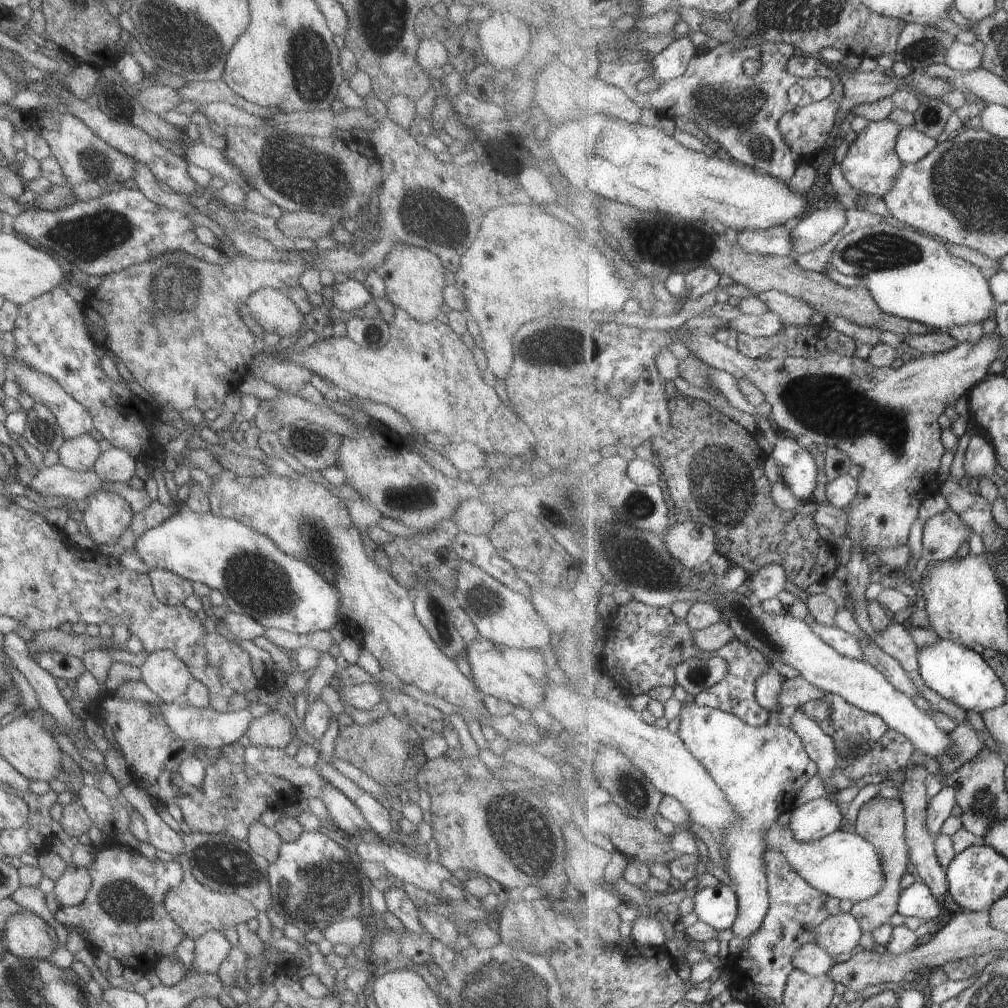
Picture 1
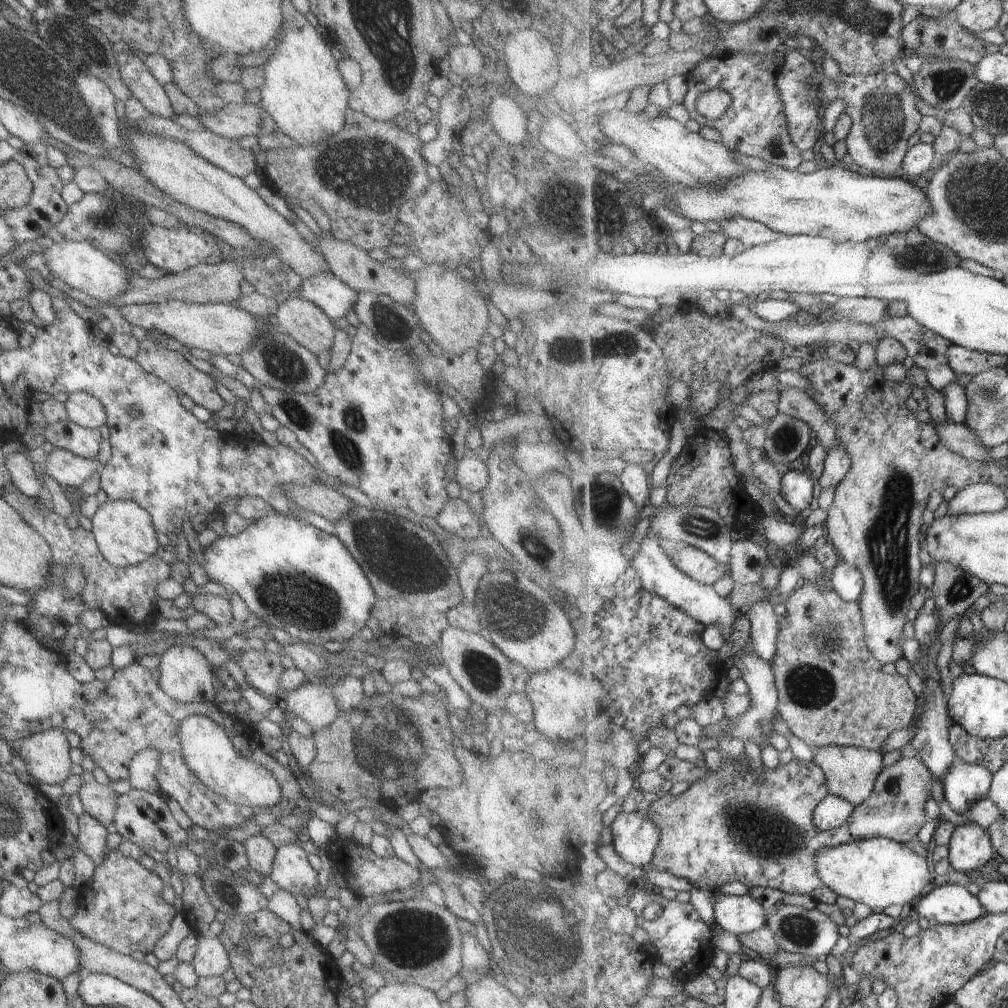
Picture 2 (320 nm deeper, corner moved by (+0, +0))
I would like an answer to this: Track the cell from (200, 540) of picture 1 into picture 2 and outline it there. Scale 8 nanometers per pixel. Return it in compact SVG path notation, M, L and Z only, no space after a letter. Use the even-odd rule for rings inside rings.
M267 513L248 523L236 535L219 536L211 546L203 549L203 562L198 563L207 573L209 581L217 582L227 593L238 594L248 612L305 645L345 641L358 636L359 630L370 616L374 594L371 583L361 572L359 564L355 564L355 558L335 535L325 533L300 518Z

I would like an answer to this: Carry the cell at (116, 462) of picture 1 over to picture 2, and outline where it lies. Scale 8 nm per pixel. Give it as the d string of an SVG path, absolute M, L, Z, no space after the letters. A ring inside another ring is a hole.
M53 447L41 463L43 472L61 487L79 487L93 472L100 472L101 465L95 459L86 459Z

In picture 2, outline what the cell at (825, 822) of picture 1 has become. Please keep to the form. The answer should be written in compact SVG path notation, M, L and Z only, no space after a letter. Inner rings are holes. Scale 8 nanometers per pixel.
M829 794L816 806L814 820L821 830L835 830L849 820L853 810L855 805L852 801L842 796Z

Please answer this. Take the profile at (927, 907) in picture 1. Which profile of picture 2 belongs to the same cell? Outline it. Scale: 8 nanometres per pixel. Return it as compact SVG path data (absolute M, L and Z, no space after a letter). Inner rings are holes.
M948 881L921 896L915 904L915 910L930 924L970 923L989 914L977 895L971 894L964 885Z

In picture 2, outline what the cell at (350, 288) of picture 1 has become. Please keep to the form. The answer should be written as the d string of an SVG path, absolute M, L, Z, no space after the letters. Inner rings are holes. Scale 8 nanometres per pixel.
M329 272L302 279L296 294L312 302L331 320L343 317L357 298L357 293L352 288Z

